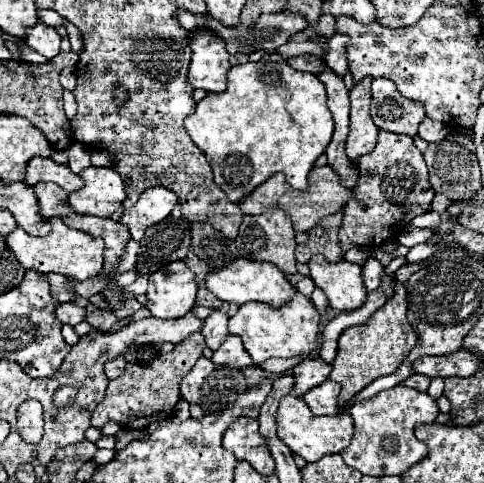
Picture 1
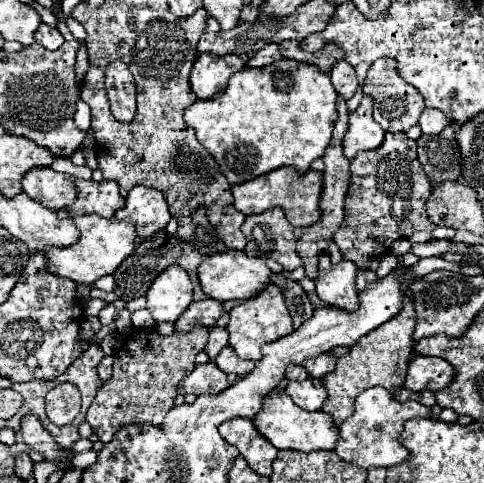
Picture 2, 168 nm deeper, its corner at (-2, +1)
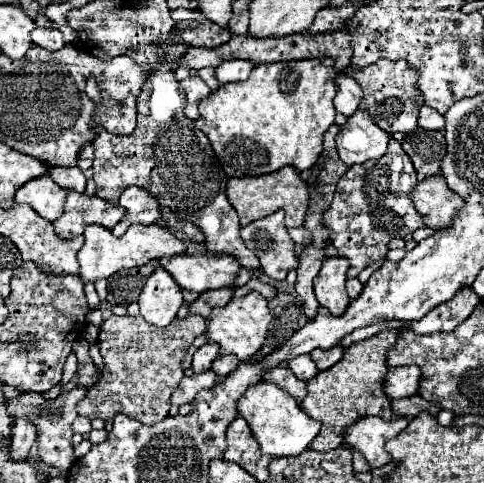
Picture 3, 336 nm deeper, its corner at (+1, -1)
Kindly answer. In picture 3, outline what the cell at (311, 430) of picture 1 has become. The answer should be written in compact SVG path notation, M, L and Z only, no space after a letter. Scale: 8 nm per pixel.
M271 382L249 386L247 392L239 398L237 408L239 408L239 414L247 420L263 454L297 456L313 442L313 438L321 430L321 424L317 420L309 418L285 390L281 390Z

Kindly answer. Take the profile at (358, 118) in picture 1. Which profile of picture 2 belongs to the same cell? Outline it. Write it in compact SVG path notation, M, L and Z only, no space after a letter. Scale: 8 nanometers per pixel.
M362 98L356 112L350 114L348 132L342 140L342 150L348 160L356 156L360 150L374 150L384 140L384 130L378 126L378 122L372 118L372 98Z

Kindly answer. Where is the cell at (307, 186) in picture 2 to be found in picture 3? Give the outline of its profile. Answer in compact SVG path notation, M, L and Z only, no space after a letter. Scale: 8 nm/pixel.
M285 166L277 172L255 176L255 178L229 178L227 180L227 198L231 206L237 210L241 226L265 218L273 214L277 208L285 210L285 220L287 228L293 226L303 226L307 204L309 204L309 186L299 178L297 170L293 166Z

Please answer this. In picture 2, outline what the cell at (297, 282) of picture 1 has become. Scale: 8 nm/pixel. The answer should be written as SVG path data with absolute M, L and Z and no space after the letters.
M276 274L276 278L272 278L272 284L280 286L280 290L284 292L284 302L292 314L292 322L294 322L294 330L304 324L310 316L312 316L312 304L306 296L306 292L300 288L298 282L286 280L282 274Z

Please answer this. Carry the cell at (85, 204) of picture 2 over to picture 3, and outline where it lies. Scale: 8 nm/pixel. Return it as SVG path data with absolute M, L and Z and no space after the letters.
M69 190L63 216L57 218L53 226L61 238L73 238L83 234L85 226L89 224L101 224L105 228L113 228L123 218L123 214L125 208L111 204L109 200Z

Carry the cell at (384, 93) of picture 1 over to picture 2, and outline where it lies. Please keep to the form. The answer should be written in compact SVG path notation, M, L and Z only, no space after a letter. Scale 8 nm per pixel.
M380 58L380 60L376 60L370 66L368 76L366 76L364 84L362 84L362 92L372 98L372 102L374 102L374 120L386 132L406 132L408 128L418 124L420 114L426 108L422 94L414 86L406 84L400 78L400 74L396 70L396 60L394 58Z

